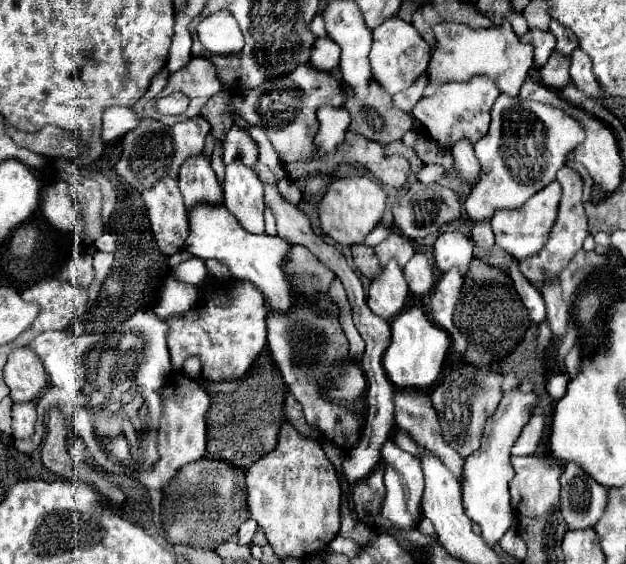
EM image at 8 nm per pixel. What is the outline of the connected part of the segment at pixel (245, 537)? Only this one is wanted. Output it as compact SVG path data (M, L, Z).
M248 518L248 520L240 526L240 530L238 530L238 542L240 542L240 544L252 544L254 532L256 532L256 522L254 522L252 518Z

